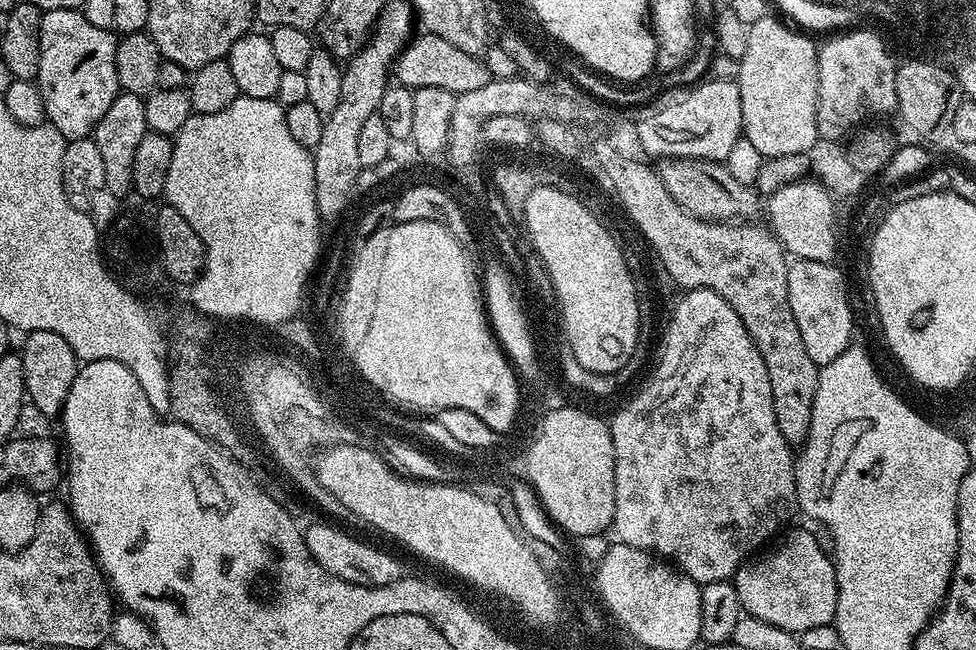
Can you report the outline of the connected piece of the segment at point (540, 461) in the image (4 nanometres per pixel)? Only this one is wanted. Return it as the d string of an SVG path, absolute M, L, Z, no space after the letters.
M579 407L578 411L564 411L556 412L555 415L549 416L548 422L543 426L544 432L540 437L539 444L536 444L535 451L532 451L531 457L531 471L532 478L529 481L532 488L535 489L536 494L540 497L540 500L546 500L547 505L544 508L545 511L552 509L555 513L552 523L560 530L563 530L567 535L572 535L573 538L579 538L581 536L589 536L590 534L596 534L596 530L601 528L602 531L607 533L612 528L612 515L614 514L614 498L616 497L616 491L614 490L614 462L616 461L616 455L614 454L614 446L612 445L612 429L607 423L604 424L595 416L594 413L588 412L583 407Z

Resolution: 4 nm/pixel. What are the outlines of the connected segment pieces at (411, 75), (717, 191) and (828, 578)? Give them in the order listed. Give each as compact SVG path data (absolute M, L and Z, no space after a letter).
M429 32L413 35L394 65L395 83L405 84L413 90L422 86L438 86L438 90L450 90L455 96L461 96L469 90L482 90L482 86L492 79L480 56L466 54L466 50L458 50L458 46L446 42L446 38L438 38Z
M668 158L658 168L661 182L665 184L670 198L678 202L690 214L703 220L721 222L744 222L756 212L758 196L749 185L737 182L734 174L723 163L715 160L678 160Z
M804 528L790 533L785 540L779 540L764 550L769 552L761 551L753 555L736 571L734 583L741 609L762 622L770 622L770 626L778 626L797 634L814 630L814 626L832 624L836 619L838 606L836 565L833 557L826 548L824 553L815 534Z

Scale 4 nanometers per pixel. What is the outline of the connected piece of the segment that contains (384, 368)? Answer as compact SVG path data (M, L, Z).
M396 223L396 232L392 232L392 240L388 240L388 260L384 260L384 276L380 276L380 300L376 300L376 320L372 320L372 332L368 332L368 340L364 340L364 348L360 348L360 364L356 370L361 379L374 388L381 397L389 396L400 404L409 404L412 408L432 408L432 410L462 407L464 410L473 411L474 414L488 412L488 418L490 418L502 404L512 404L512 377L516 372L490 327L481 297L479 295L476 297L478 288L477 285L476 288L472 285L472 272L468 269L468 260L464 257L463 250L465 249L462 244L441 224Z

